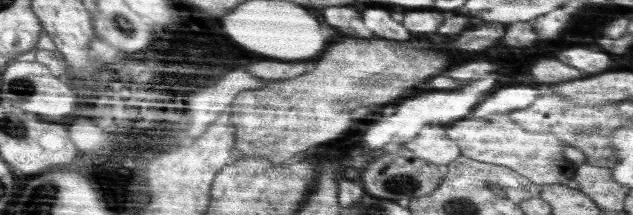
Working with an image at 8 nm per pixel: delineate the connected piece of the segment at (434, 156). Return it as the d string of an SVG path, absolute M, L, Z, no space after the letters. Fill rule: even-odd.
M426 124L412 142L406 143L406 148L418 158L447 166L461 155L456 142L446 137L444 126L434 124Z

